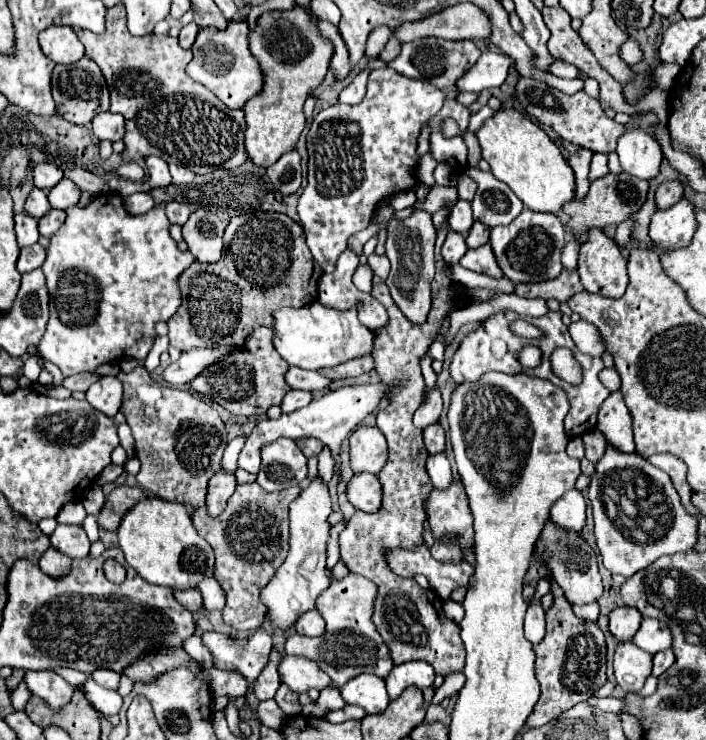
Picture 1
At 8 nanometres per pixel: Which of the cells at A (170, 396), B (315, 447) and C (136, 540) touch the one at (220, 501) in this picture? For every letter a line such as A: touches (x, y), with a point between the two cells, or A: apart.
A: touches (207, 485)
B: apart
C: apart

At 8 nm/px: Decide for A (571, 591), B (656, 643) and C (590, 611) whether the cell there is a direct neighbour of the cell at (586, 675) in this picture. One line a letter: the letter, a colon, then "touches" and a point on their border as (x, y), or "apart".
A: touches (563, 592)
B: apart
C: touches (580, 617)

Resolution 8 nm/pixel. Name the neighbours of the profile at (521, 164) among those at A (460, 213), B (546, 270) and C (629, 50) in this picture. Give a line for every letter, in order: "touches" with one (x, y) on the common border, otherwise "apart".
A: apart
B: touches (539, 211)
C: apart

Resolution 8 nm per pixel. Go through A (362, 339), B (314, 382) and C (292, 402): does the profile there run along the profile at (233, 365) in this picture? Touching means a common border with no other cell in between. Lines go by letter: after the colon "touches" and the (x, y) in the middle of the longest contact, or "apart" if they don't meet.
A: touches (277, 350)
B: touches (286, 380)
C: touches (284, 395)

